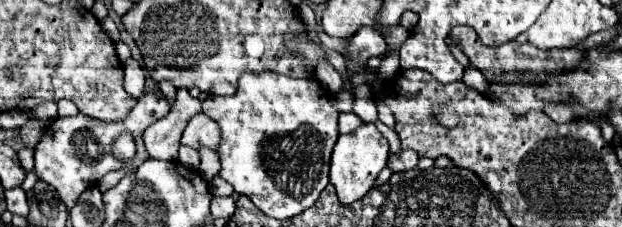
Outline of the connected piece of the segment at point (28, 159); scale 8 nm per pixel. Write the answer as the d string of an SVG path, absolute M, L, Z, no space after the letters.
M22 148L22 150L18 152L18 158L20 158L22 168L24 168L26 172L32 172L32 168L34 168L34 150L32 150L32 148Z

